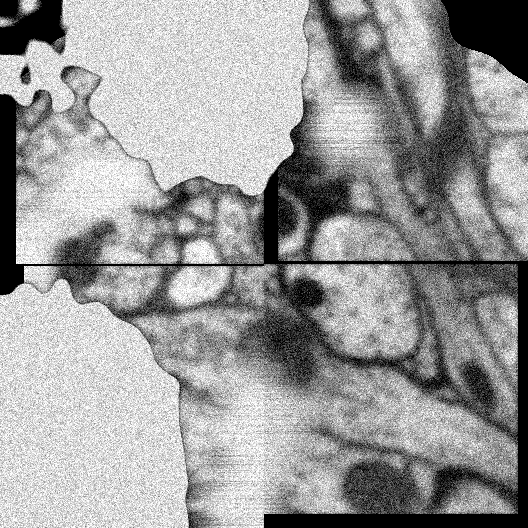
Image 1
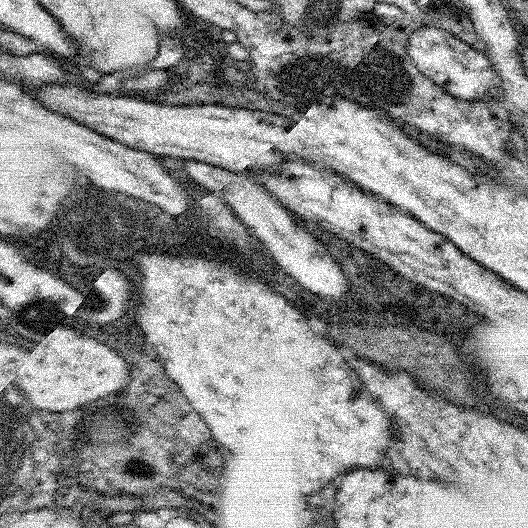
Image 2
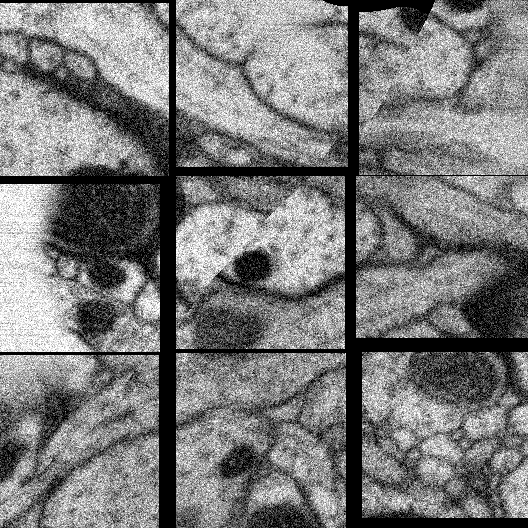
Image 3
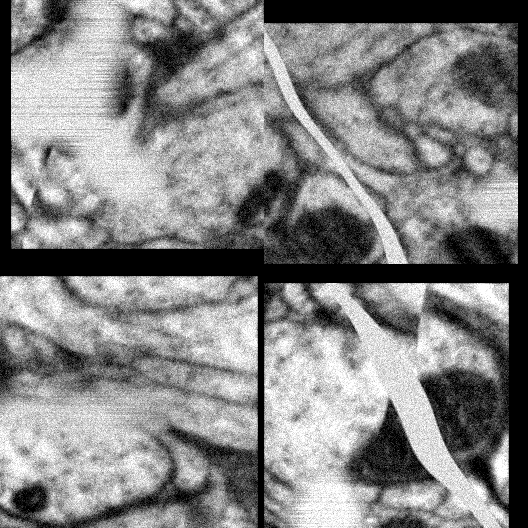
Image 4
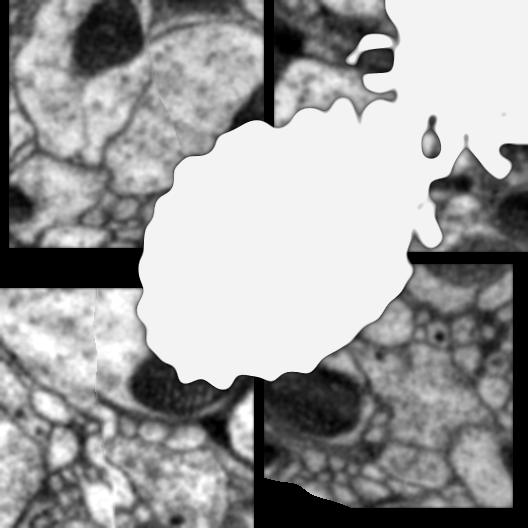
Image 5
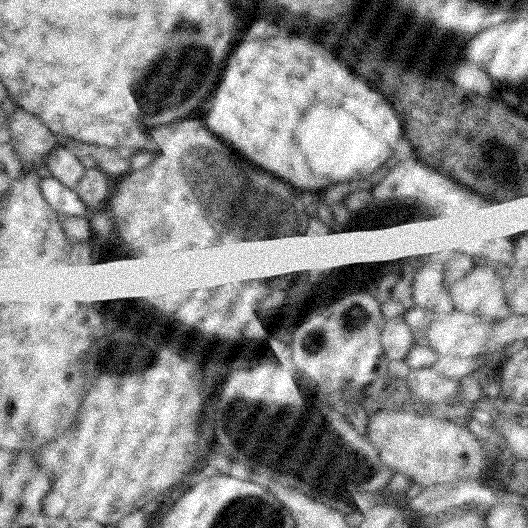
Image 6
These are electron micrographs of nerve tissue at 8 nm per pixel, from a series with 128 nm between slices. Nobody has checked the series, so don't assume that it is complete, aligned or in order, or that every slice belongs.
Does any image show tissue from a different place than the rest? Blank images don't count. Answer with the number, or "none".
2

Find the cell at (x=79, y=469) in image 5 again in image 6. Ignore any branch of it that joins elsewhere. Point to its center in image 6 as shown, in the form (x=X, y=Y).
(x=67, y=202)

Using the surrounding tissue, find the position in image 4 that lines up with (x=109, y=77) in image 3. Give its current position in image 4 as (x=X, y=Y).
(x=412, y=310)

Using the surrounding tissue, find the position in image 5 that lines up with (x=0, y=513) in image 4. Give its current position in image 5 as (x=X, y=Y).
(x=247, y=467)

